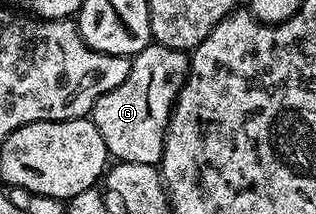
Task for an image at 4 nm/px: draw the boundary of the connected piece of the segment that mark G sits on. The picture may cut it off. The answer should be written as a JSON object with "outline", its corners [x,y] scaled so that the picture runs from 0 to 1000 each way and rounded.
{"outline":[[[478,201],[411,280],[402,369],[294,486],[288,556],[326,631],[348,738],[402,762],[497,771],[522,682],[522,598],[547,533],[560,449],[598,355],[601,252],[582,229]]]}

